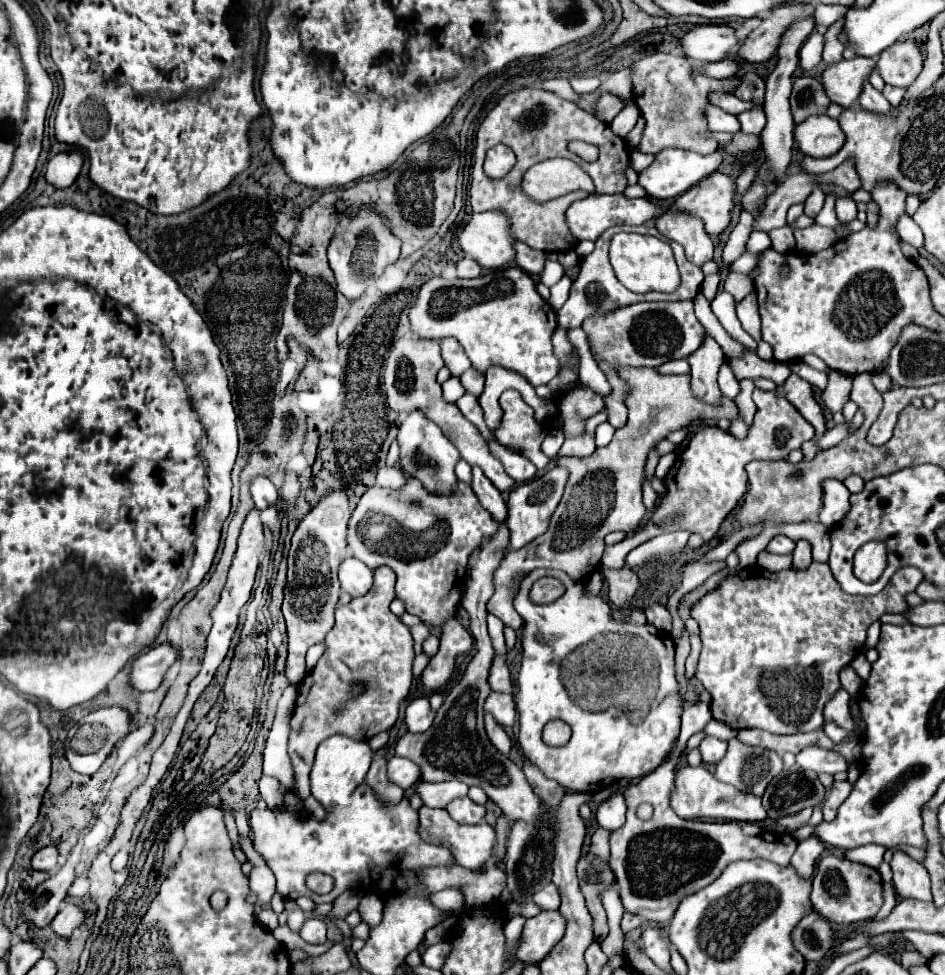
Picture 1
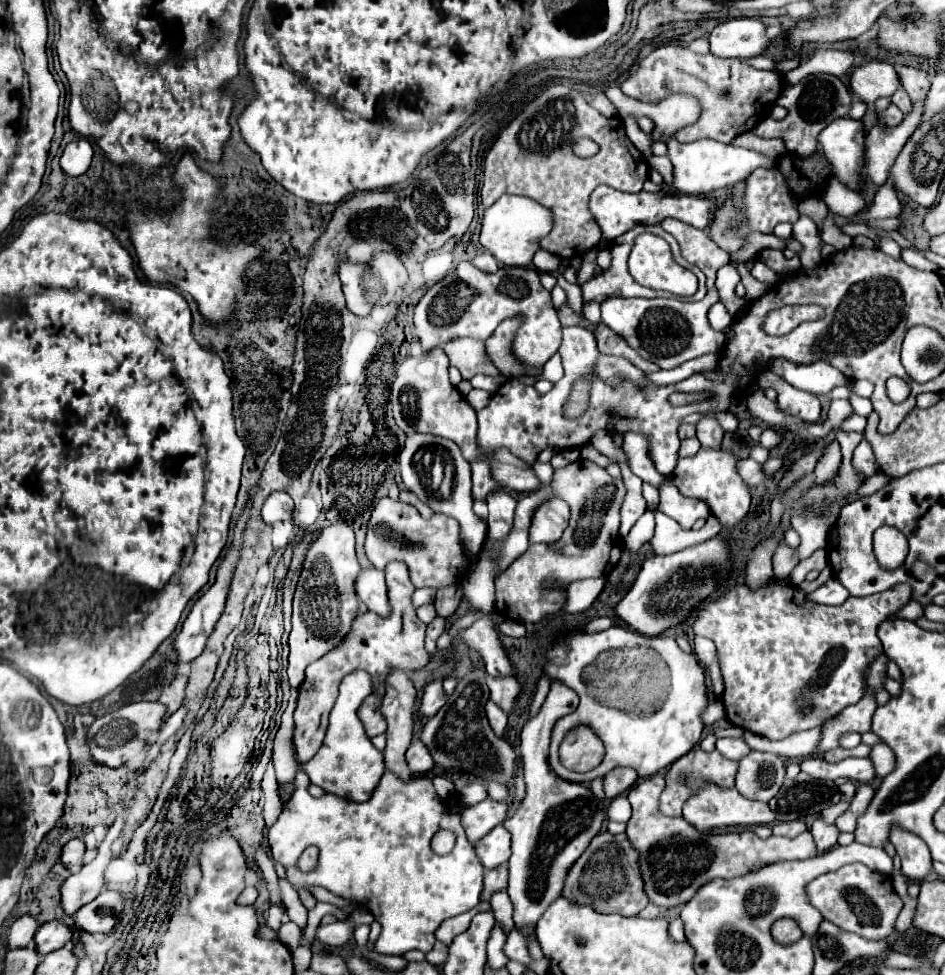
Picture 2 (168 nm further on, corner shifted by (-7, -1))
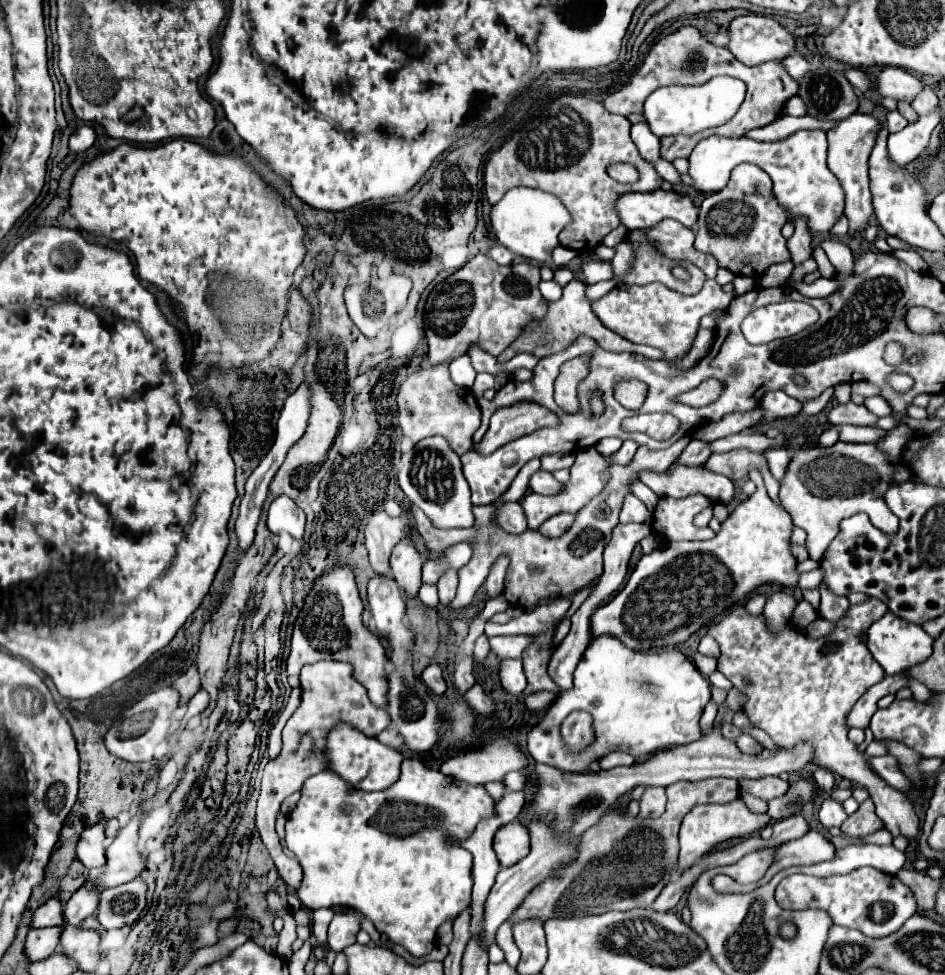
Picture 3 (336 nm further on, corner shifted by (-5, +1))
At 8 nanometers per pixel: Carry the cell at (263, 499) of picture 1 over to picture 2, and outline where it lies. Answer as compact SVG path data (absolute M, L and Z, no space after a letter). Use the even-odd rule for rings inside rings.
M287 492L269 494L261 508L261 516L267 524L273 524L277 520L291 520L291 514L293 514L293 500Z

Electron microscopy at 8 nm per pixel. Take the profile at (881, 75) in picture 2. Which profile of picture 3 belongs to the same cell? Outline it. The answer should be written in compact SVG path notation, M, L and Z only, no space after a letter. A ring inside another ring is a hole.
M883 68L877 76L877 90L881 96L913 102L913 98L925 88L925 84L911 72L901 68Z

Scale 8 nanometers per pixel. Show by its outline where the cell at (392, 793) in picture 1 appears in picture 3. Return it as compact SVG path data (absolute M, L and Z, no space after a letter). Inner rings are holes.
M337 566L331 572L323 574L309 592L305 606L295 622L287 672L289 676L299 676L305 664L313 664L323 658L349 662L353 664L353 678L369 690L369 698L373 700L373 704L387 708L385 704L387 652L381 646L381 640L363 626L361 612L363 604L357 592L353 572L347 566Z

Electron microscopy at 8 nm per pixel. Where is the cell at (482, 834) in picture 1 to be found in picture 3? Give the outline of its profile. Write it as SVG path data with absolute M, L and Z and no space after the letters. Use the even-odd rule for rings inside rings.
M519 820L501 826L495 834L493 848L501 860L501 866L513 866L529 854L529 832Z

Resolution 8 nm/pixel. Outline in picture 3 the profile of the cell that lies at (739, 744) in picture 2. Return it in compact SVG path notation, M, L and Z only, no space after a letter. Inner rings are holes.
M743 734L743 736L737 740L737 748L739 748L741 752L745 752L745 754L759 754L759 752L763 752L763 746L761 746L753 736L749 736L749 734Z

